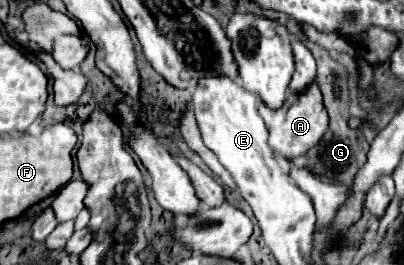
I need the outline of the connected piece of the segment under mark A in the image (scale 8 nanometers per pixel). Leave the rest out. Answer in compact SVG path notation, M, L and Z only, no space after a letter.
M310 83L308 91L300 91L300 95L290 93L288 99L284 101L284 107L280 107L278 111L272 111L270 107L264 107L264 103L260 103L258 113L266 121L266 127L270 133L268 145L280 157L286 157L286 159L302 157L310 147L314 147L320 141L320 137L328 129L328 113L322 105L322 93L318 89L318 83Z

